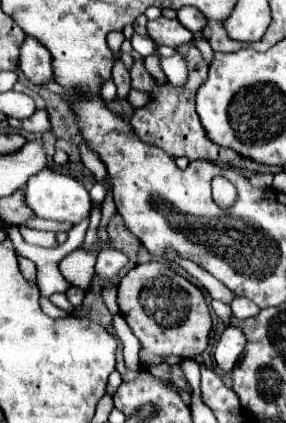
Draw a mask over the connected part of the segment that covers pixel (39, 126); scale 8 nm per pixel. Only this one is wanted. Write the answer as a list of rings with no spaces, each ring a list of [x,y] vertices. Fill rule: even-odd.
[[[45,109],[36,110],[29,118],[21,121],[22,128],[36,133],[51,131],[49,115]]]

